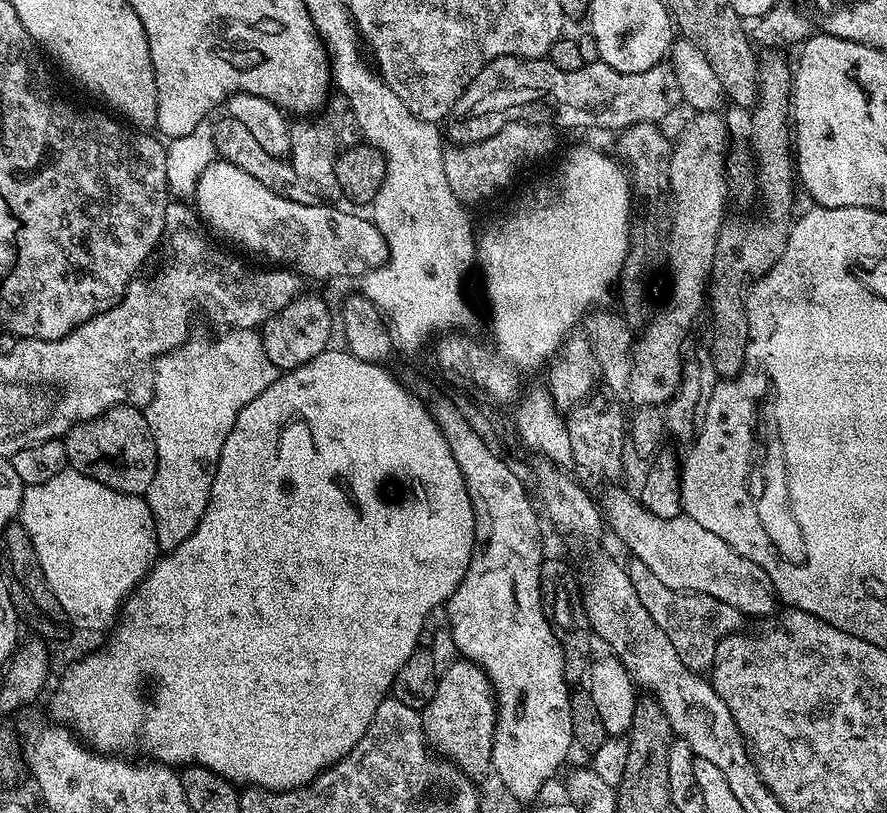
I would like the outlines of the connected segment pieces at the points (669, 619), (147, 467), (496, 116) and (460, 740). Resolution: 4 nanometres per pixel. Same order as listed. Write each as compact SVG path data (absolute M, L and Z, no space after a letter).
M635 558L629 559L626 571L630 578L630 586L638 593L642 606L646 606L650 618L658 622L658 626L670 638L674 650L678 650L678 658L686 662L686 666L693 670L708 670L712 667L712 659L716 653L716 646L725 636L739 633L746 623L744 613L734 606L726 606L726 602L718 602L718 598L698 596L690 592L670 590L658 577L650 571L646 562Z
M119 404L93 420L84 420L68 431L63 442L71 467L114 490L139 496L147 493L150 482L154 482L154 434L148 425L147 415L139 407Z
M503 56L502 58L494 58L491 62L484 67L481 72L476 75L474 82L470 82L470 86L462 94L462 98L458 98L458 102L448 111L446 117L446 125L448 124L448 132L446 128L446 136L452 139L453 145L459 146L461 144L477 144L480 140L490 138L494 134L498 134L498 130L506 124L513 122L527 122L529 124L542 124L545 126L555 125L557 129L560 128L605 128L606 131L612 132L611 134L619 133L620 129L628 128L632 124L638 122L650 122L655 124L657 122L664 122L664 119L668 116L668 111L671 110L675 104L678 104L680 100L680 90L676 86L676 76L673 74L671 67L667 63L661 62L650 70L645 70L638 74L626 74L619 73L610 66L597 62L594 64L584 63L580 70L571 71L570 73L563 73L562 70L558 70L557 66L551 64L547 58L541 58L538 60L525 60L523 56Z
M457 658L452 665L439 673L436 682L434 698L420 712L420 721L424 727L424 739L443 759L451 760L462 769L464 775L476 778L483 768L490 764L490 745L496 729L496 702L493 696L494 689L488 683L488 676L478 665L469 660Z

